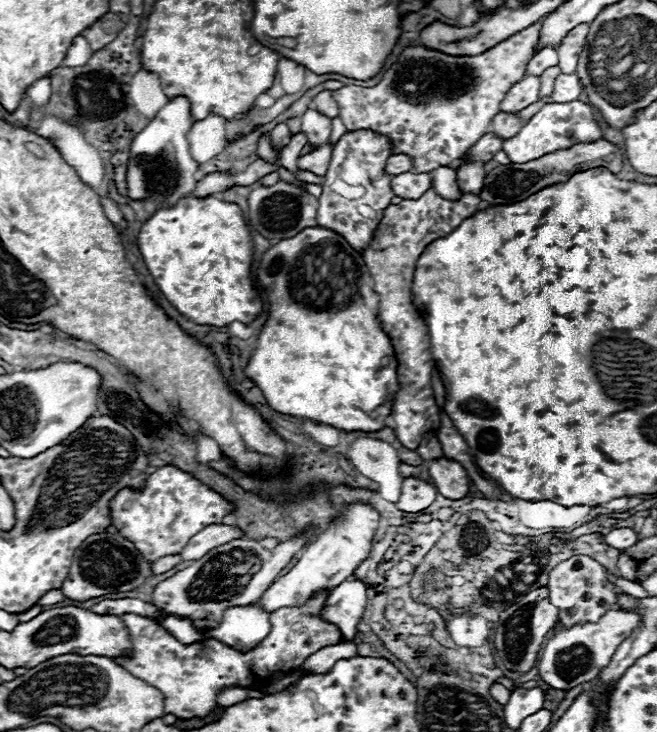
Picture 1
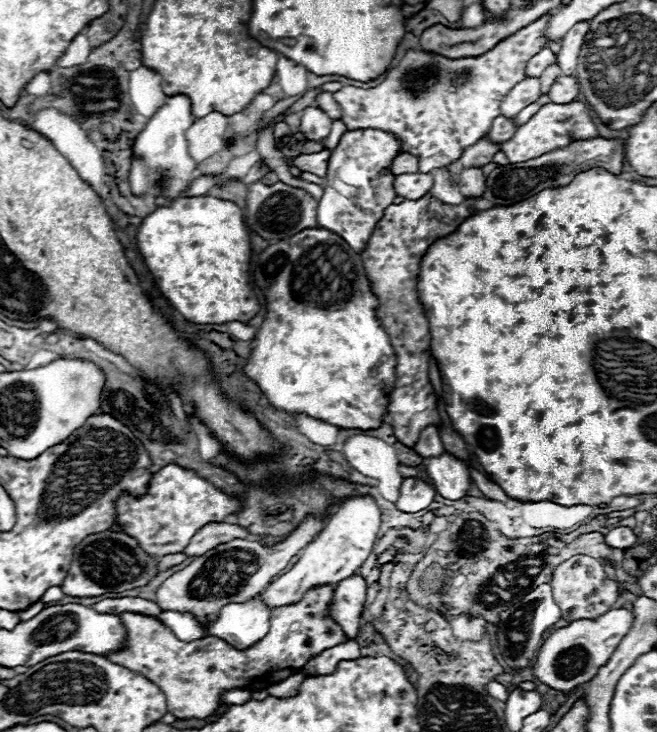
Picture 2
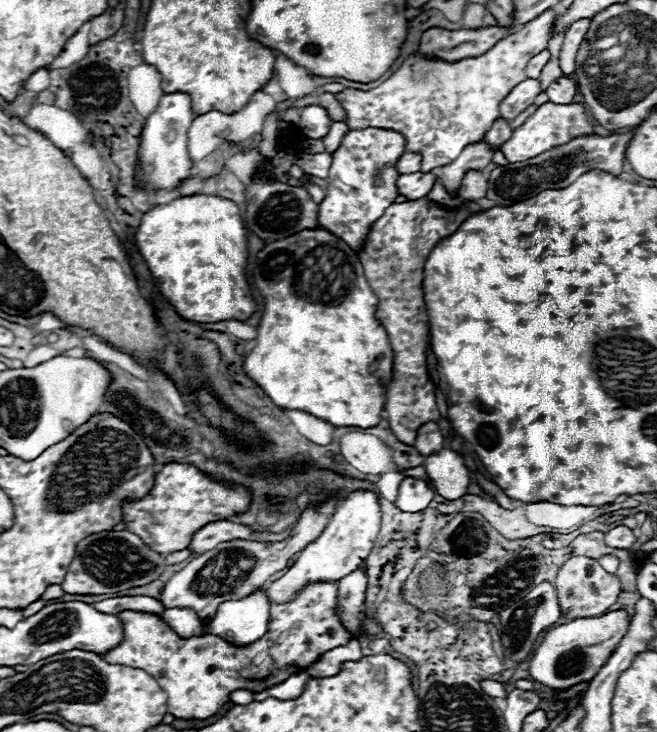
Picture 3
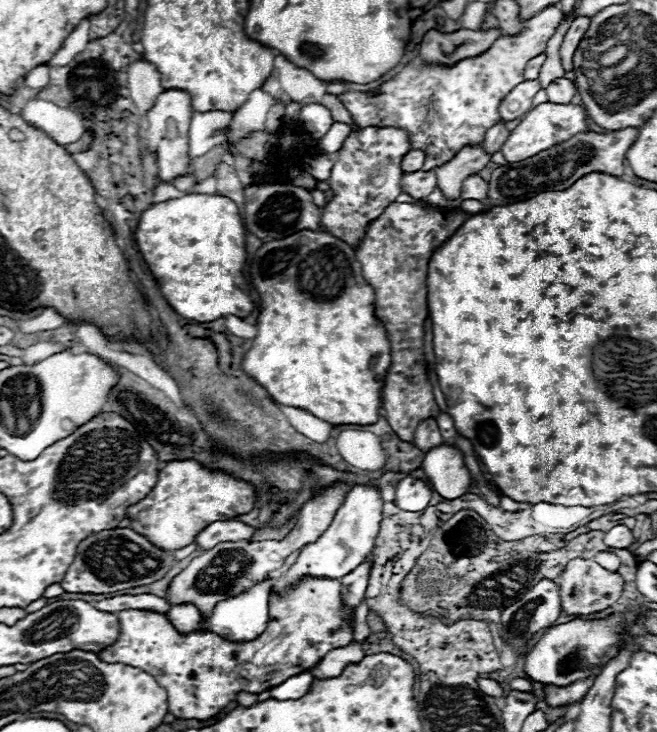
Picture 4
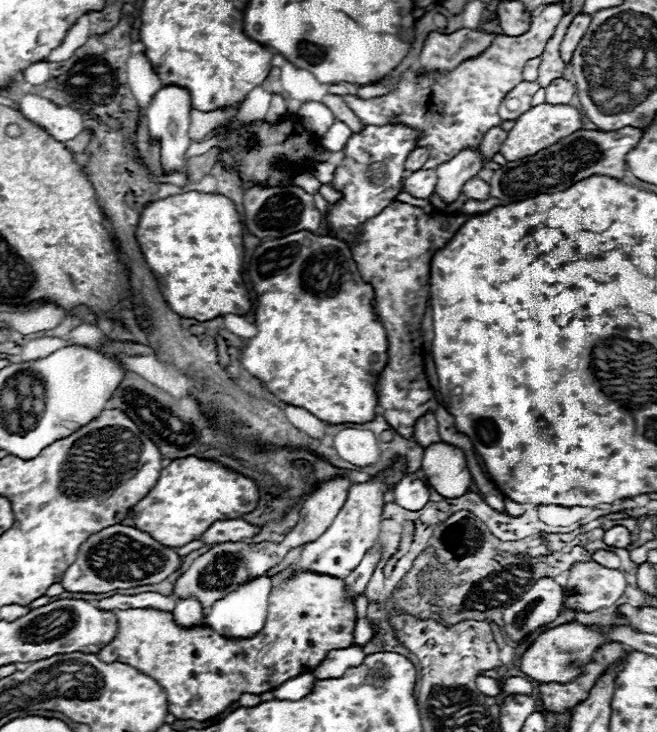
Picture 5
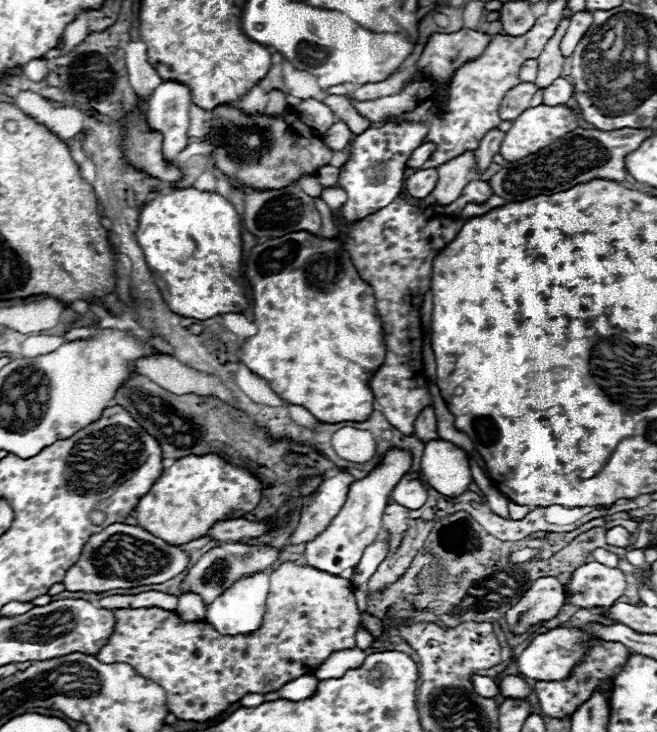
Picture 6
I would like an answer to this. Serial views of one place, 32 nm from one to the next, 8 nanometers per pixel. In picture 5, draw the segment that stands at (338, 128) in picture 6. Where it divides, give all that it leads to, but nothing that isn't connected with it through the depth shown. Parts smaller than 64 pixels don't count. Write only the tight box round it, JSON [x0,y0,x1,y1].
[320,122,352,152]

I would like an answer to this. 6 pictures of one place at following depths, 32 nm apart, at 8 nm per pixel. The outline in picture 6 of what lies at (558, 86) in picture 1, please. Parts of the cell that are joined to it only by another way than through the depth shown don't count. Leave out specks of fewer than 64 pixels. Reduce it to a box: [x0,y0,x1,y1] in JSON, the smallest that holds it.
[544,78,572,106]

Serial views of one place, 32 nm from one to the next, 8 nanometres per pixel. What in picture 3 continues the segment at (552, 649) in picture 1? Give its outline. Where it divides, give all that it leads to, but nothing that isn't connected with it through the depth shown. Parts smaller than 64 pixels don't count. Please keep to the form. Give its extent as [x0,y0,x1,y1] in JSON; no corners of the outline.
[528,610,630,690]

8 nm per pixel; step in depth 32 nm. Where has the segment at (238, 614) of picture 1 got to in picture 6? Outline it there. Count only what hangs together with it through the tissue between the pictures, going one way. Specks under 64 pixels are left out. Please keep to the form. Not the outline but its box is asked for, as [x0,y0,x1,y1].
[206,572,270,636]

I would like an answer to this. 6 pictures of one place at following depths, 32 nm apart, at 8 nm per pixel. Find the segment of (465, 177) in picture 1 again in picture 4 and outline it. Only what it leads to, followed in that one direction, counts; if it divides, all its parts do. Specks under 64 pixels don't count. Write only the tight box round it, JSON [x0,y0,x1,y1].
[462,174,488,200]

